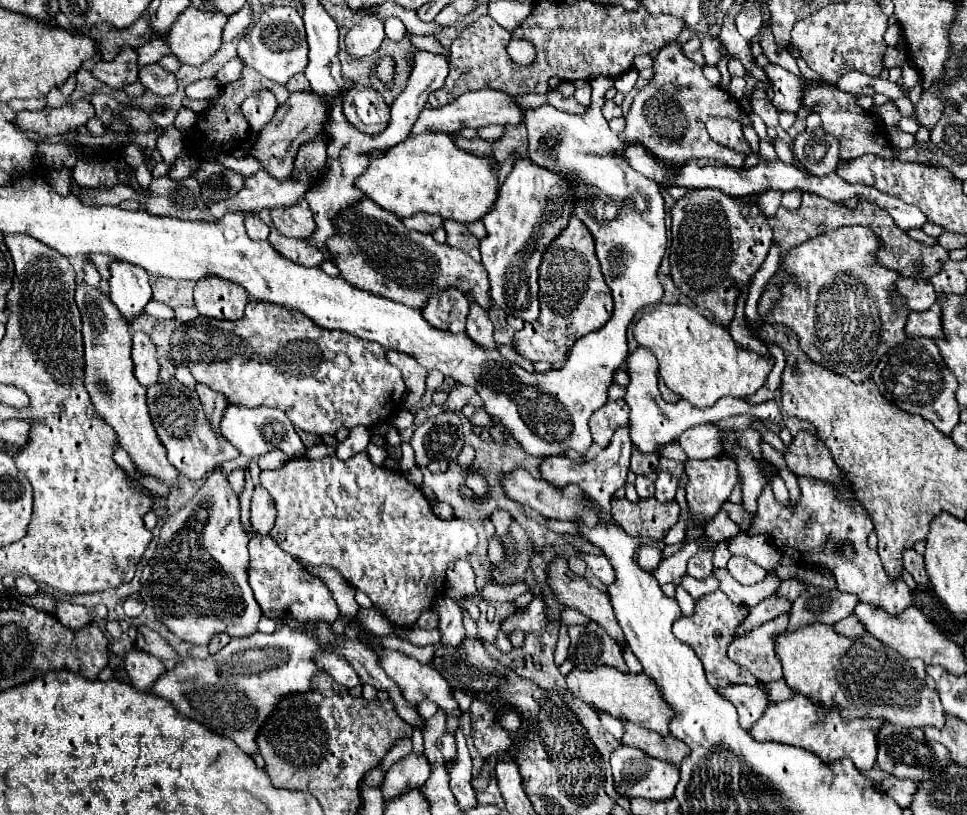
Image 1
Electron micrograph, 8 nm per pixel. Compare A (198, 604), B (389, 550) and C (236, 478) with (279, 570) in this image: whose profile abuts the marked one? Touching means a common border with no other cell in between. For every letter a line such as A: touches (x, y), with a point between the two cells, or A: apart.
A: touches (248, 582)
B: touches (283, 549)
C: apart

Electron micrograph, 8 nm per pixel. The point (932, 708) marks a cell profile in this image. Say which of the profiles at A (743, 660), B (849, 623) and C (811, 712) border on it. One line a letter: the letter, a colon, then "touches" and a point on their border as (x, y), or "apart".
A: touches (776, 654)
B: touches (847, 635)
C: touches (838, 710)

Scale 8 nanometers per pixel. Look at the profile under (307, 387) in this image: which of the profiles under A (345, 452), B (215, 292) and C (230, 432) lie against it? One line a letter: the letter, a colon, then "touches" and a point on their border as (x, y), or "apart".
A: touches (360, 425)
B: touches (227, 319)
C: touches (267, 406)

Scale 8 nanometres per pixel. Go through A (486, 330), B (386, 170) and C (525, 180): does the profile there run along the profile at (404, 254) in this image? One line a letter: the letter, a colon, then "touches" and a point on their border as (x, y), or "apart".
A: touches (477, 304)
B: touches (382, 207)
C: touches (487, 278)

